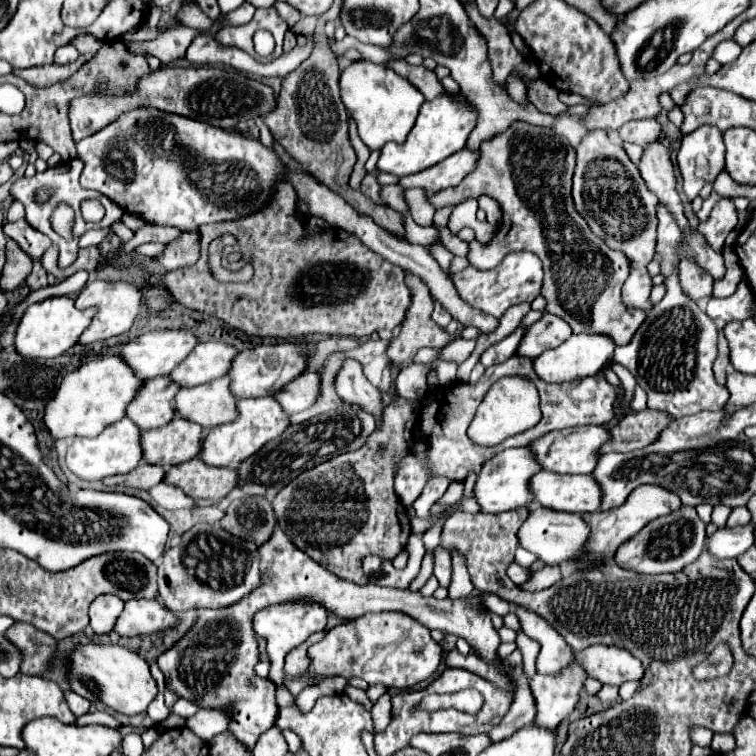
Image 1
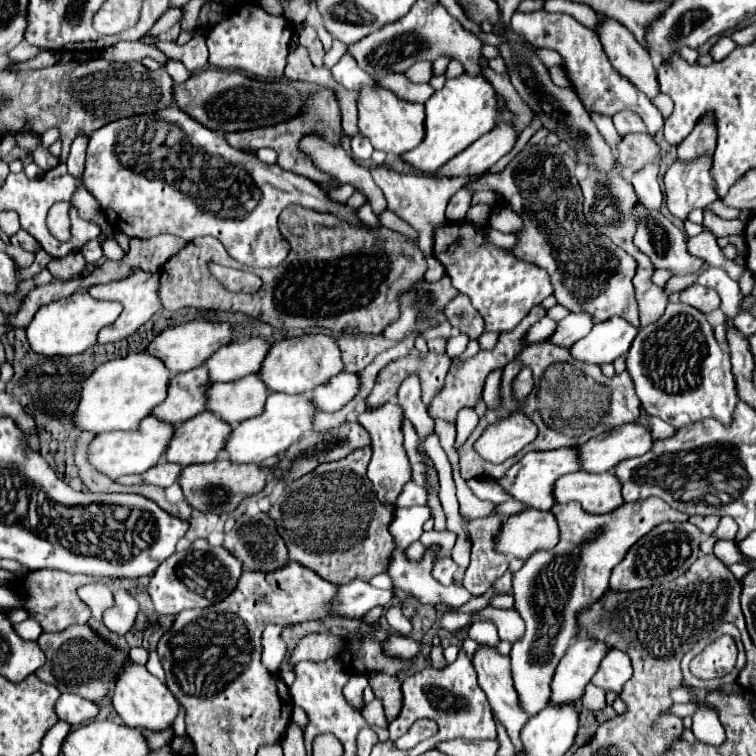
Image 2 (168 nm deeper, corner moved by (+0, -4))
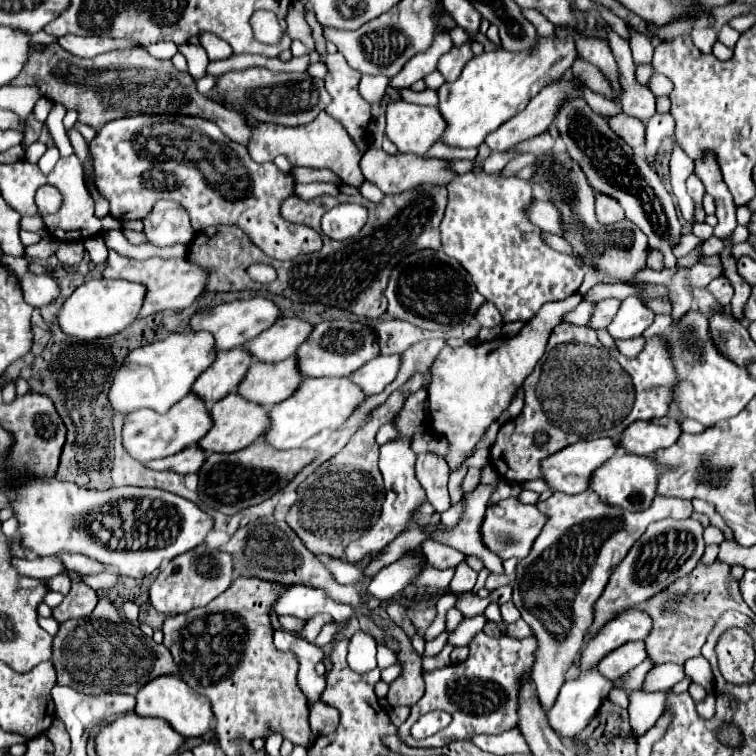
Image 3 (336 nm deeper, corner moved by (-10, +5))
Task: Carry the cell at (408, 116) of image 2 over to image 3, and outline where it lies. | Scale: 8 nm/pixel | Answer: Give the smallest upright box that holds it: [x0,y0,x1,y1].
[386,100,446,156]

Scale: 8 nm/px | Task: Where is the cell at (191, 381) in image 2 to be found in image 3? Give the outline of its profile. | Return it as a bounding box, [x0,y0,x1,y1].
[192,348,252,404]

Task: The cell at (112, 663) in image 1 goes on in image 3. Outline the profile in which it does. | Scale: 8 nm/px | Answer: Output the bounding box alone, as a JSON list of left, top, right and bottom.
[136,678,214,738]

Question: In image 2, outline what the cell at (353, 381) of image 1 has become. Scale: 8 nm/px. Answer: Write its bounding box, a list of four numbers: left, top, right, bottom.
[358,403,410,505]

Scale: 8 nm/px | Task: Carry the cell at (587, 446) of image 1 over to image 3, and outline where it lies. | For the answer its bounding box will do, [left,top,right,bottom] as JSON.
[620,416,680,456]

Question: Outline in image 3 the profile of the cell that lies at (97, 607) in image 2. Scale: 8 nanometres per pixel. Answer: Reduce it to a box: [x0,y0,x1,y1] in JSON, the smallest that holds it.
[64,554,104,574]

